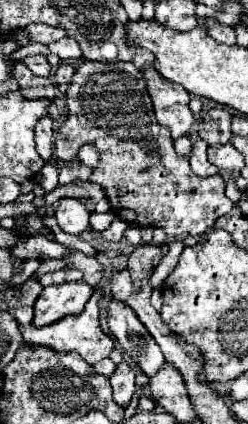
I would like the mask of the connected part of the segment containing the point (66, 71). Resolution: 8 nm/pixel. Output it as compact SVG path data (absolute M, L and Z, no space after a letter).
M62 63L62 65L58 67L58 71L56 71L56 85L64 89L64 87L70 83L72 73L74 73L74 67L68 65L68 63Z

